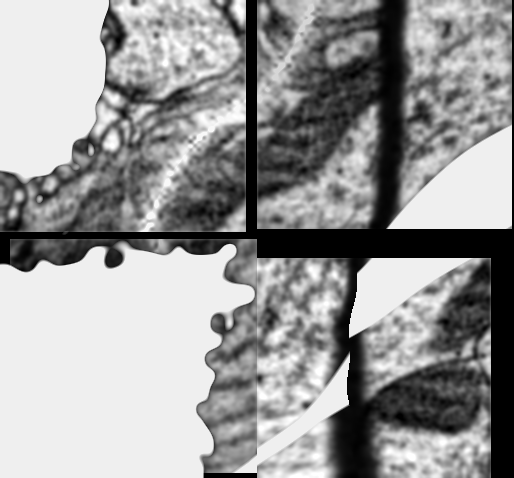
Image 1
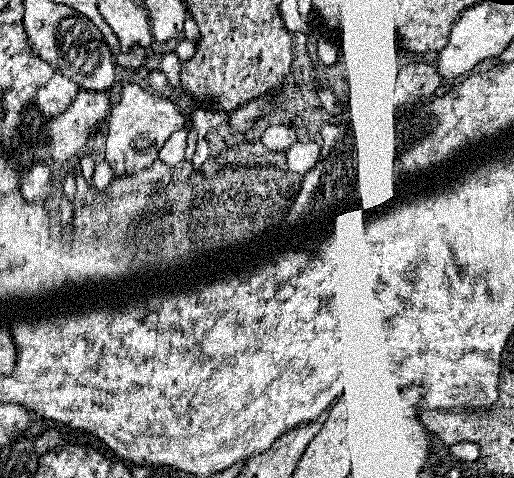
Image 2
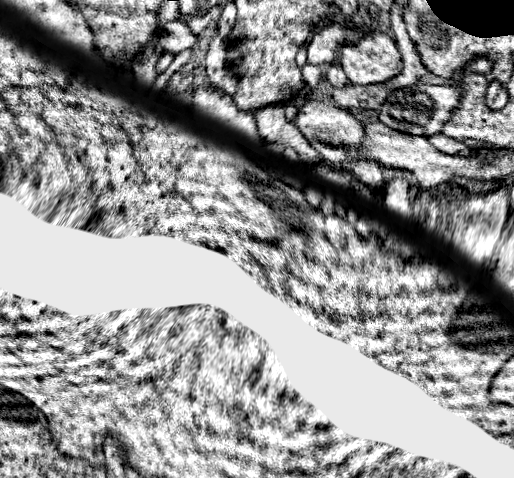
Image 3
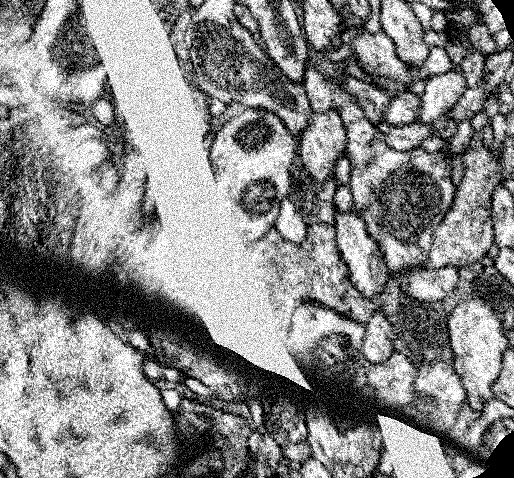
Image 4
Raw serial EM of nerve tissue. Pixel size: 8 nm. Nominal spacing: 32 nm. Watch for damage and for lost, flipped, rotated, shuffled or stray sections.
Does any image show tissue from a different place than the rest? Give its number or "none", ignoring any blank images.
4

